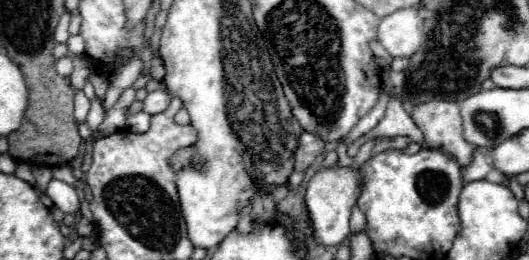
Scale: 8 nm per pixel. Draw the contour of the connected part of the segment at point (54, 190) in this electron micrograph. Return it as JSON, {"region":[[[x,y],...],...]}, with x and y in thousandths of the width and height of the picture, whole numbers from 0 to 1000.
{"region":[[[98,688],[91,704],[91,727],[87,727],[87,750],[102,773],[102,788],[121,812],[121,819],[144,819],[147,796],[151,796],[151,765],[147,765],[147,742],[136,712],[121,704],[121,696],[110,696],[110,688]]]}

